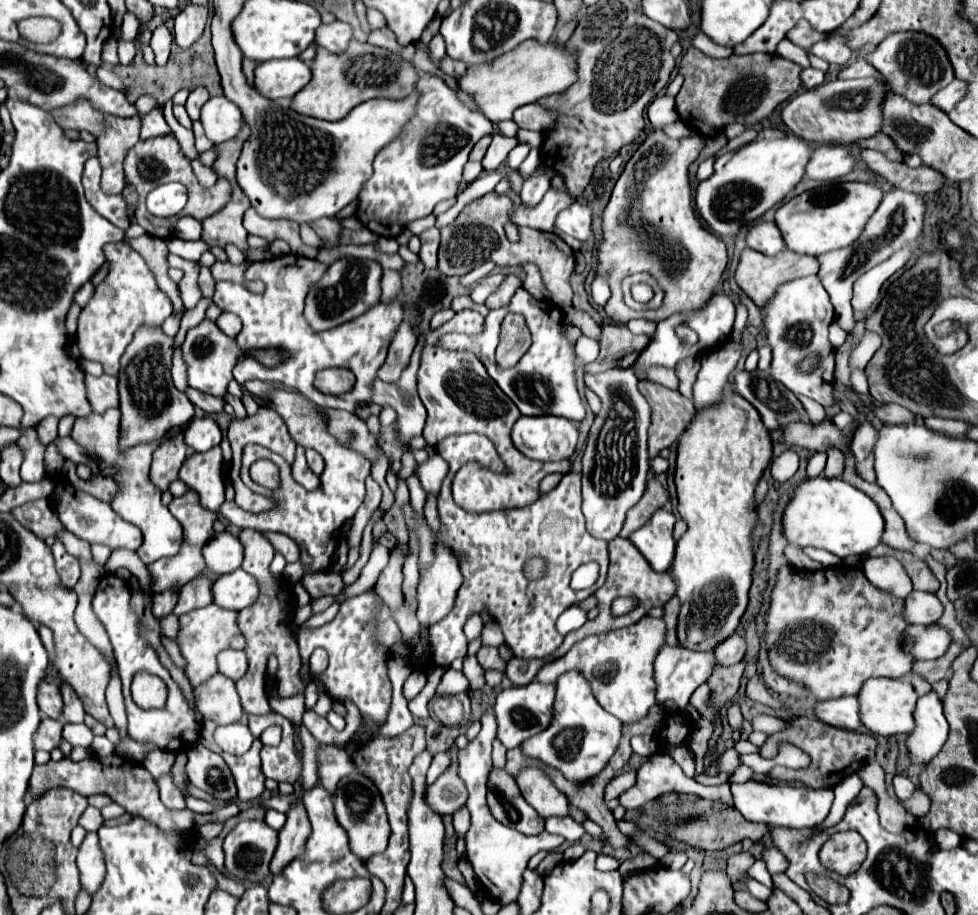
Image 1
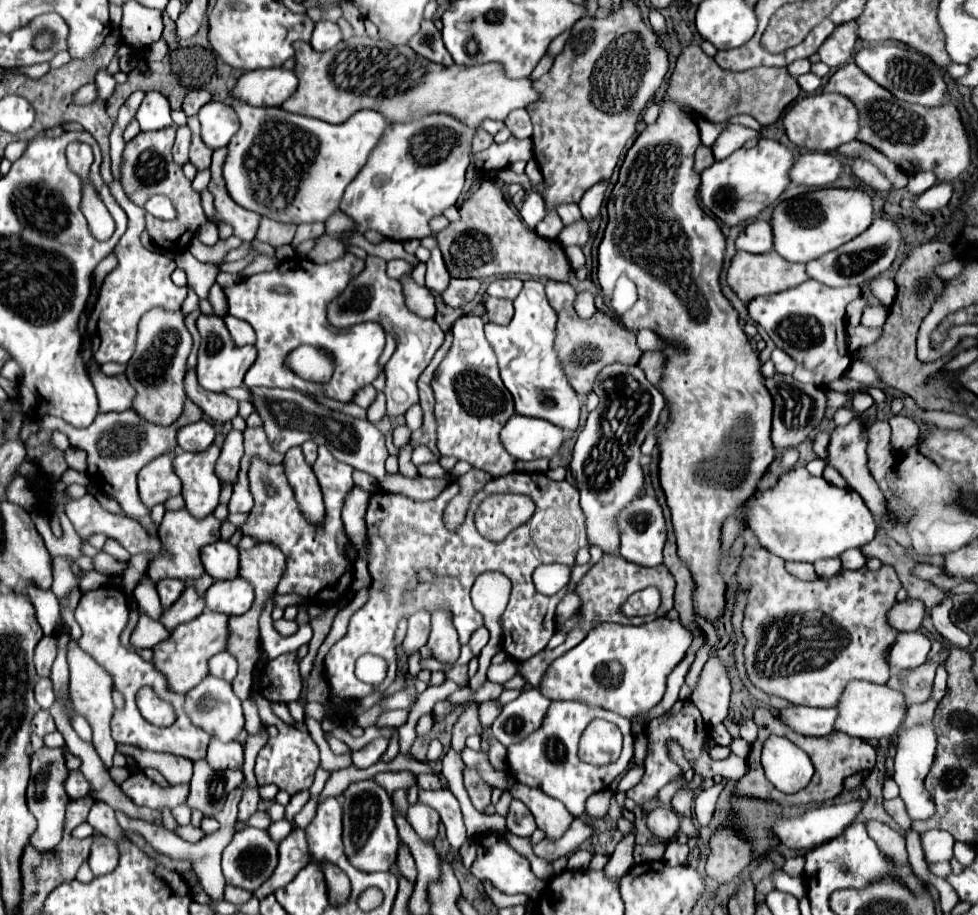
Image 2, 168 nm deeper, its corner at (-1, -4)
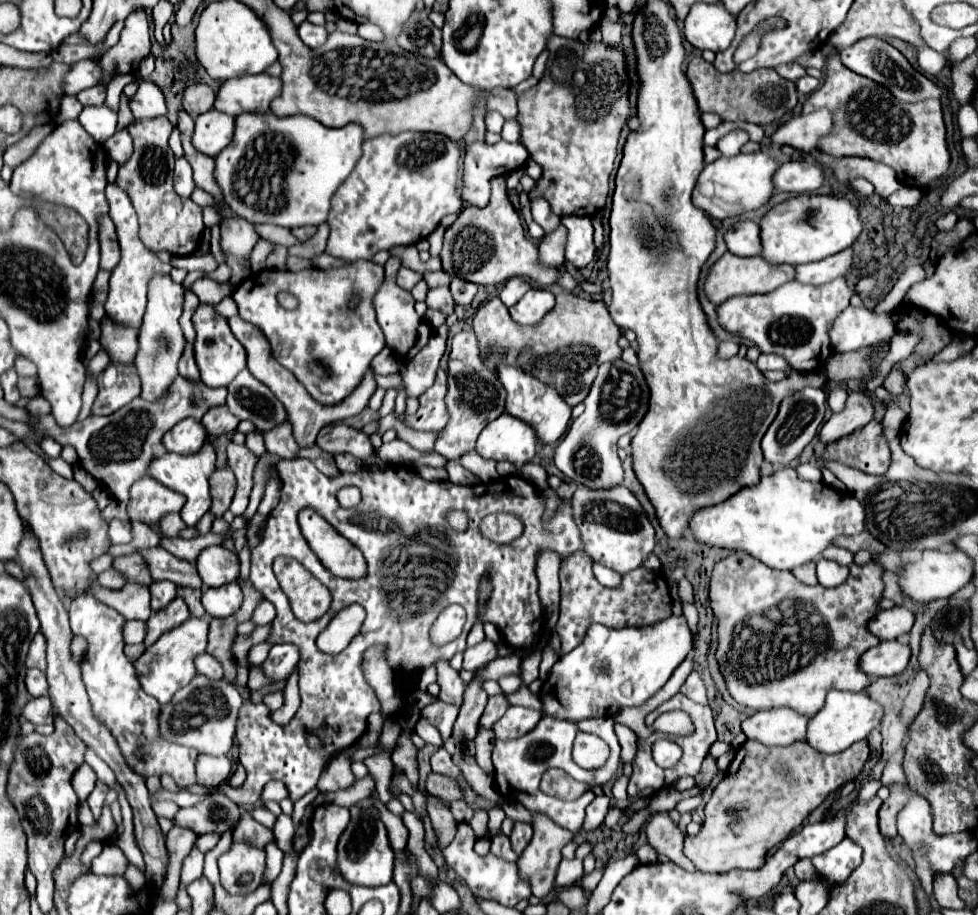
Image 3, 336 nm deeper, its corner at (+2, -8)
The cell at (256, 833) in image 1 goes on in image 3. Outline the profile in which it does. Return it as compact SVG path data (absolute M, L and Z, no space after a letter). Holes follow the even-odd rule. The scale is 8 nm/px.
M232 844L232 848L220 856L220 884L228 894L252 894L260 884L266 868L266 852L242 844Z

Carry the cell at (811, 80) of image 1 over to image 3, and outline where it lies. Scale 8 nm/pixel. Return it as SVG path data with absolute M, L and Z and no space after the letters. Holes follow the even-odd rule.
M808 74L796 82L800 94L812 94L812 92L818 88L818 84L820 84L820 80L818 80L818 78L812 78L812 76L808 76Z

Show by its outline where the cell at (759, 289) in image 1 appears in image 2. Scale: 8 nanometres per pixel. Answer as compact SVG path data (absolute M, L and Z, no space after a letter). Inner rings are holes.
M771 250L769 254L747 254L747 252L737 252L731 266L729 266L729 272L727 272L727 282L729 286L737 292L737 296L749 304L751 300L759 298L759 296L769 296L769 294L775 294L775 292L781 292L781 290L787 290L787 288L793 288L801 282L809 280L807 272L805 272L805 264L793 264L793 262L787 262L785 258L781 258L775 250Z

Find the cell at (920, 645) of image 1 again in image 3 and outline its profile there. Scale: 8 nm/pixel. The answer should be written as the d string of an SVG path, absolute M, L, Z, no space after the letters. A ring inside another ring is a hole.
M900 640L880 642L860 656L860 670L868 676L896 676L910 660L910 648Z

